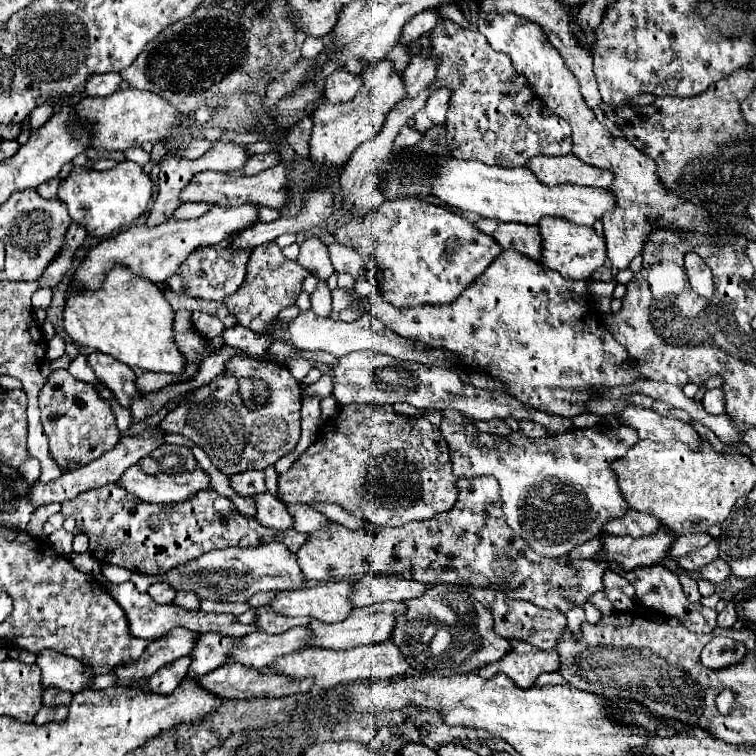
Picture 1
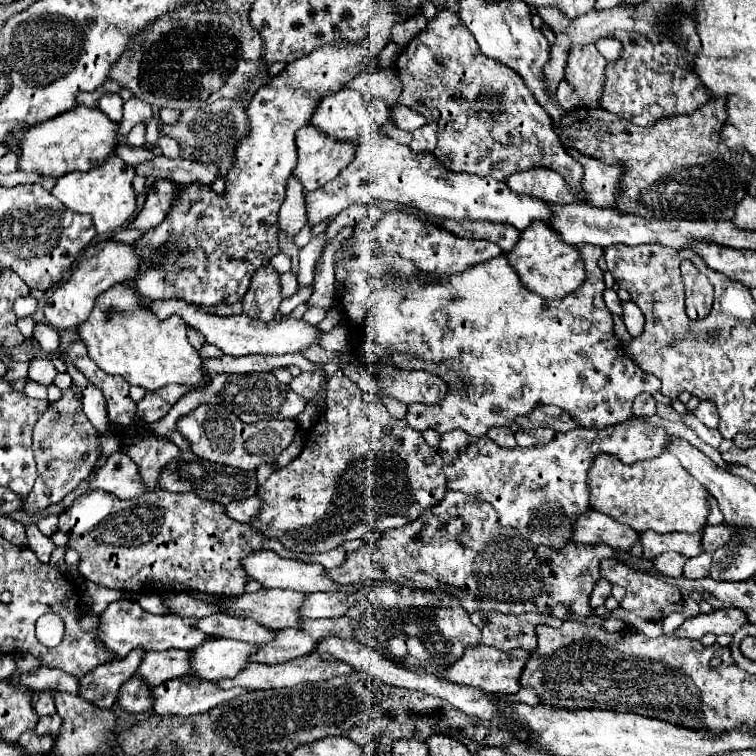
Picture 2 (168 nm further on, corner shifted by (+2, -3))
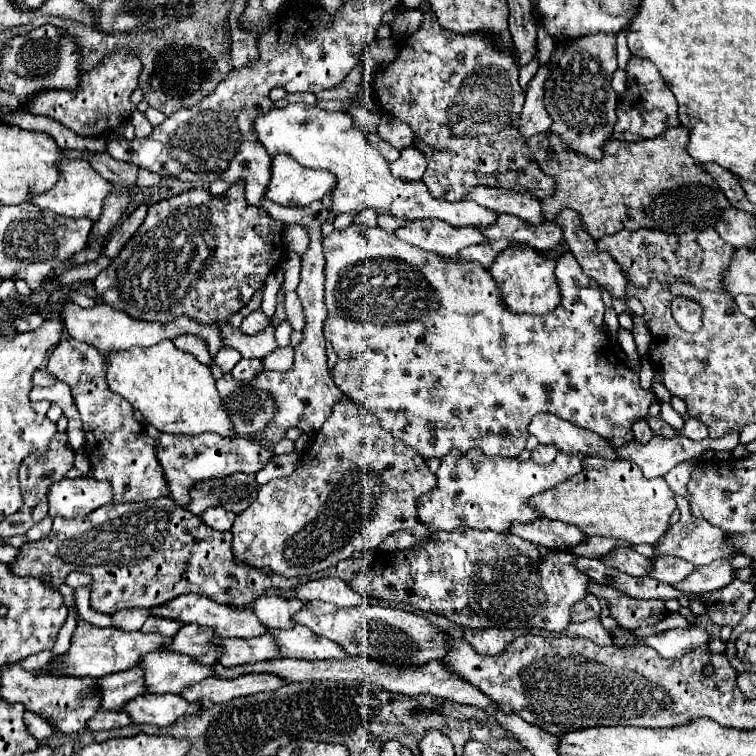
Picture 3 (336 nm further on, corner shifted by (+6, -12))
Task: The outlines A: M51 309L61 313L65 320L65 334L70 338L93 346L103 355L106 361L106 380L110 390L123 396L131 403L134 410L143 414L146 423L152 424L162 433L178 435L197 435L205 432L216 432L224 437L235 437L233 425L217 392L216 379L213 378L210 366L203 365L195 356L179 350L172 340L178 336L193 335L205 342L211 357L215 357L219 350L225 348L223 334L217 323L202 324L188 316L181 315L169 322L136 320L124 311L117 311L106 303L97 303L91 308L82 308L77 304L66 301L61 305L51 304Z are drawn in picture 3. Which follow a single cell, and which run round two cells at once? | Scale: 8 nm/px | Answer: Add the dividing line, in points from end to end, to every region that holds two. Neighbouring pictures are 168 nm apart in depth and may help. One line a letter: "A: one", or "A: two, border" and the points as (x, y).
A: two, border (171, 339), (165, 338), (153, 345), (133, 346), (103, 355)

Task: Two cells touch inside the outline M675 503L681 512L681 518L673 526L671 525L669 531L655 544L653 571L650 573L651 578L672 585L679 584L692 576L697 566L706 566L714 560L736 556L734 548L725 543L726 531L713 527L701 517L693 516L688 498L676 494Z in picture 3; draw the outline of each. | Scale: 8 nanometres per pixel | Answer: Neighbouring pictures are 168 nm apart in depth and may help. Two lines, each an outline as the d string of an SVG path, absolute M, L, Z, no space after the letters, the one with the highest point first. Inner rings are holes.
M676 494L675 503L679 512L681 512L681 518L673 526L671 525L669 531L655 544L654 554L656 556L675 556L694 564L694 567L706 566L714 560L736 556L734 548L725 543L726 531L713 527L712 524L709 524L705 519L701 519L701 517L693 516L688 498Z
M654 556L650 577L666 584L679 584L695 572L694 564L675 556Z

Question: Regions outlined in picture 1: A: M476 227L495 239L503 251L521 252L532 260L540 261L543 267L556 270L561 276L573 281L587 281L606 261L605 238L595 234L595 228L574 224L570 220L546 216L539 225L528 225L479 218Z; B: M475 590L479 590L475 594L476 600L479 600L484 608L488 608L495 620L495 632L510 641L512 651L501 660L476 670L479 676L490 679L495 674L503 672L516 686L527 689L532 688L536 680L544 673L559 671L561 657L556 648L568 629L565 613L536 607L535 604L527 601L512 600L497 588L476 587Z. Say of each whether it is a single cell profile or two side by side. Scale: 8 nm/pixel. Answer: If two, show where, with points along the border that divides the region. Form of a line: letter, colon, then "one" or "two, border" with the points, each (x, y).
A: two, border (538, 225), (539, 234), (542, 238), (540, 260)
B: two, border (510, 641), (514, 638), (522, 639), (541, 649), (555, 649)

